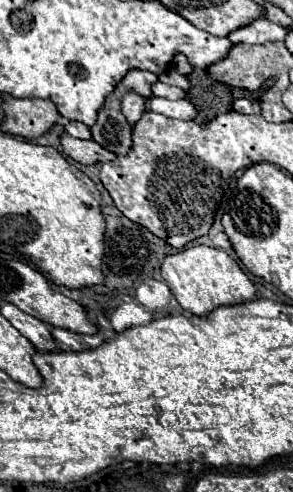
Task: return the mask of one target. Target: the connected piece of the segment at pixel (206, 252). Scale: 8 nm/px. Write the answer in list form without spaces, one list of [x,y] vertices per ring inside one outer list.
[[[199,244],[165,256],[161,264],[161,276],[175,294],[177,302],[197,316],[207,316],[211,310],[219,306],[241,304],[255,298],[255,284],[247,278],[241,266],[221,248]]]

